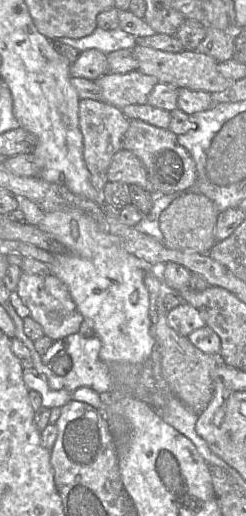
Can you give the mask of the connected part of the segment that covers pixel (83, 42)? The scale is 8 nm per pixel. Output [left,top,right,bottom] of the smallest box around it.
[52,27,136,54]

